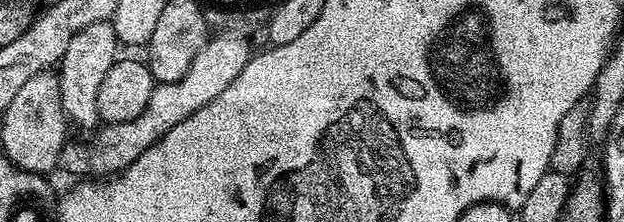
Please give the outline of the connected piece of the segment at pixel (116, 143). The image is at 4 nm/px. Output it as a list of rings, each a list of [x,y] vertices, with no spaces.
[[[211,35],[206,44],[188,66],[188,74],[176,82],[158,84],[152,90],[152,98],[148,98],[148,106],[136,118],[119,124],[106,124],[93,133],[94,136],[87,144],[73,144],[67,142],[63,146],[60,168],[61,171],[71,172],[74,178],[110,178],[123,172],[148,146],[162,140],[172,126],[184,122],[188,114],[196,114],[200,106],[208,106],[216,94],[228,90],[232,86],[232,78],[244,70],[250,61],[252,49],[249,39],[244,37],[230,37]]]

